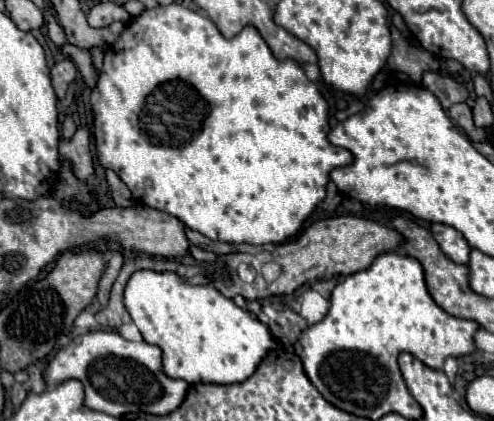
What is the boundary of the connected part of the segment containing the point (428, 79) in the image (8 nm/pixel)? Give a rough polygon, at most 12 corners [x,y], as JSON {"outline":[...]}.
{"outline":[[427,72],[423,86],[445,110],[467,102],[469,90],[449,76]]}

